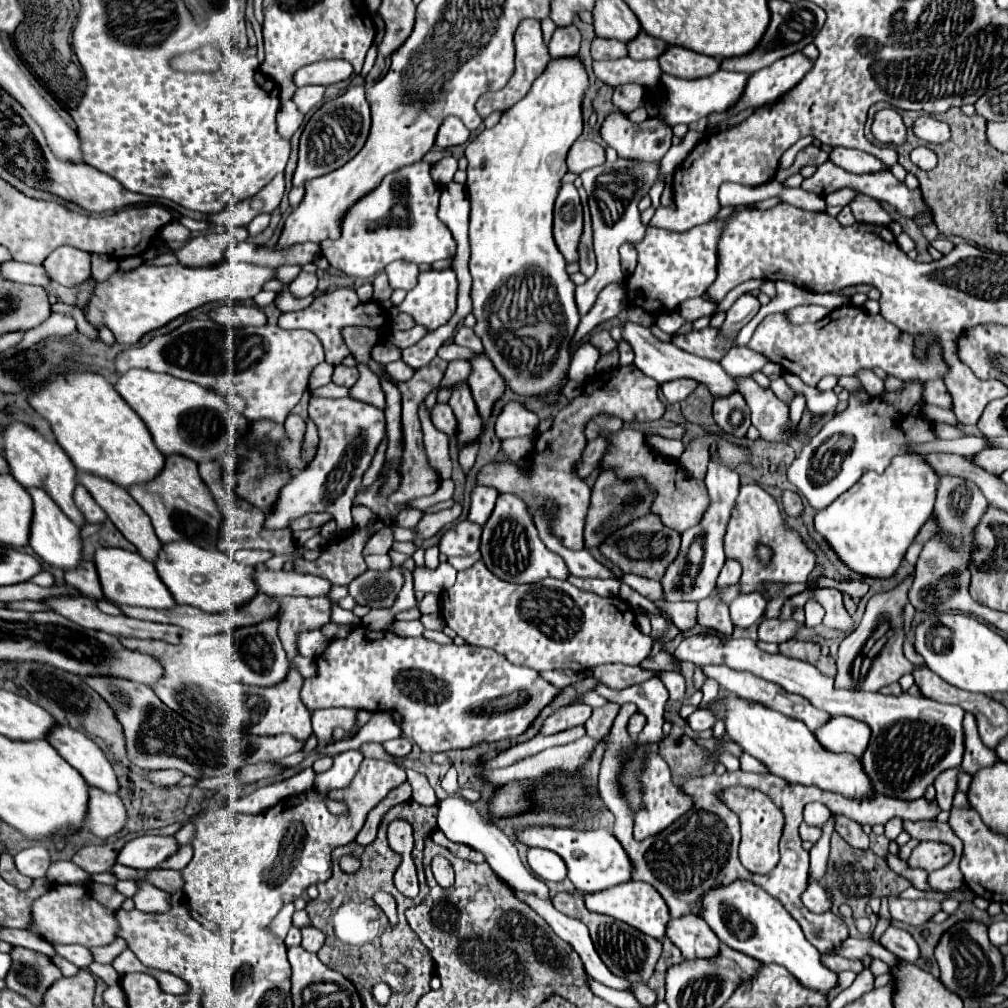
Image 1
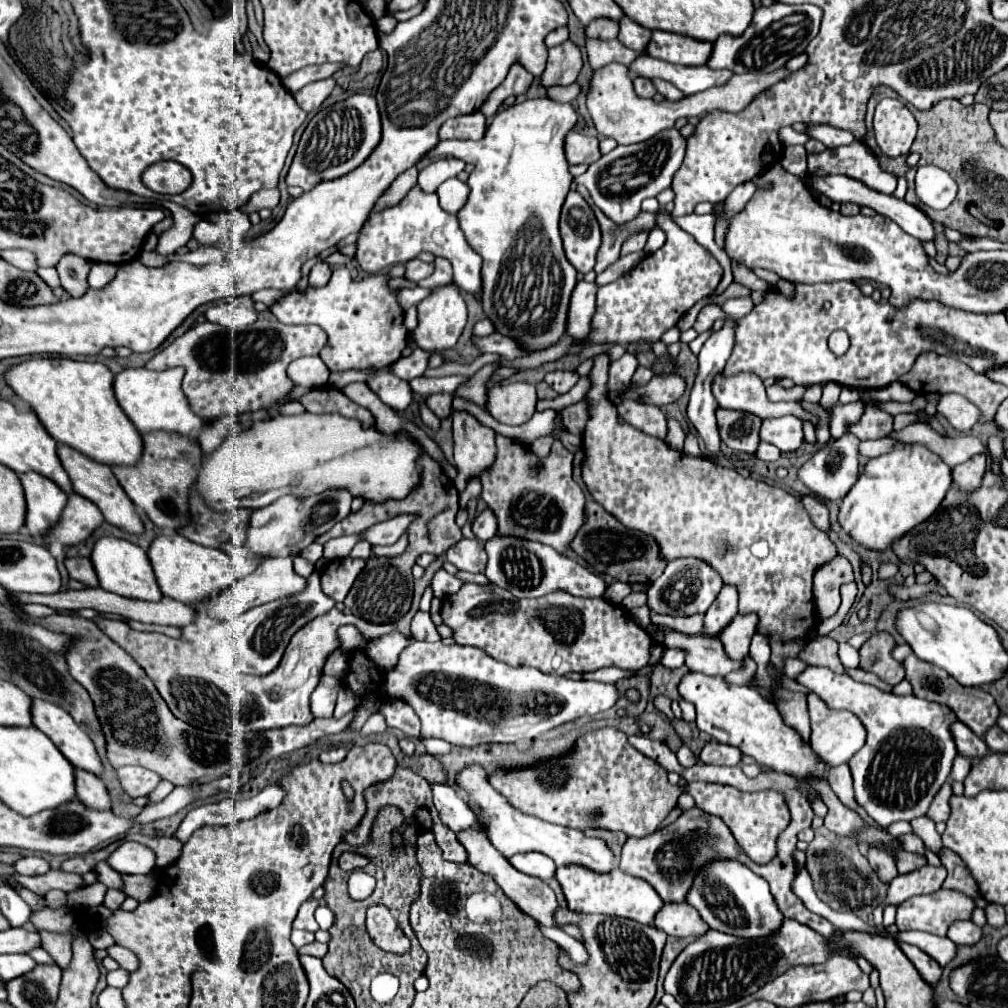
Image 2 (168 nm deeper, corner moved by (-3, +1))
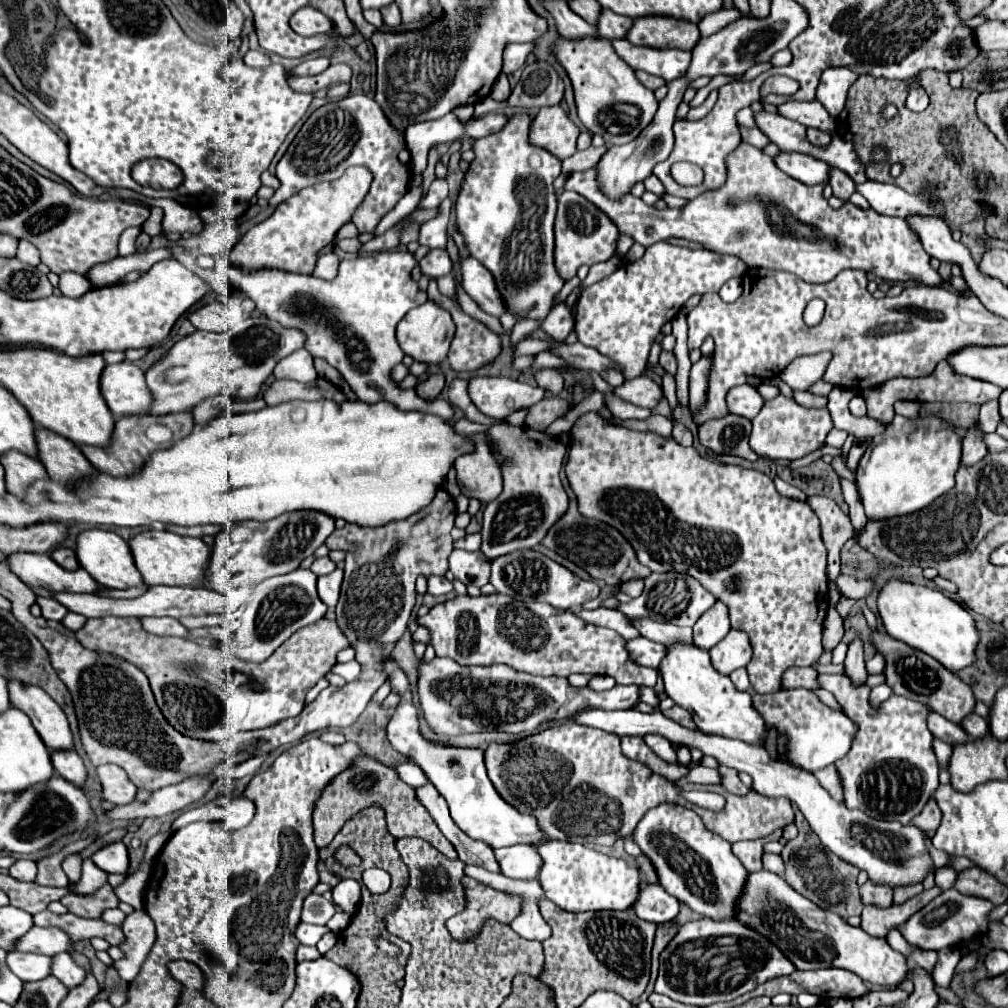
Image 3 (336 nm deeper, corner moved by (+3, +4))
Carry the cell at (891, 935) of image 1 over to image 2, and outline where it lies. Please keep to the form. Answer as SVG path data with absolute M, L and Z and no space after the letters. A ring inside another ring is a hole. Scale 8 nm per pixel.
M901 944L901 950L905 952L905 956L913 962L913 966L917 968L917 972L921 974L921 978L923 980L927 980L929 982L929 986L937 986L937 982L939 982L939 978L941 978L941 968L939 968L939 964L931 958L931 956L927 956L923 950L919 950L917 946L911 946L911 944Z

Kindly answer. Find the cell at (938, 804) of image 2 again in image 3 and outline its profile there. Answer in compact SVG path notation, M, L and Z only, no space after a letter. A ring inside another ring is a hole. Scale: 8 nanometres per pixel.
M925 807L911 823L923 831L931 831L931 829L935 831L941 823L941 811L939 807Z

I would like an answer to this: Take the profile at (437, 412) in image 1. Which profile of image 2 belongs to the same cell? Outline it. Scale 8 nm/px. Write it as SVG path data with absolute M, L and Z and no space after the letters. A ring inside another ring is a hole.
M431 394L425 402L439 418L447 418L451 414L451 394Z

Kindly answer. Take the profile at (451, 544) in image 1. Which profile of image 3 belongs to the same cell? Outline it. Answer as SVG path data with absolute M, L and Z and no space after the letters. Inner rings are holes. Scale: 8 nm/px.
M453 549L453 553L449 555L449 569L465 585L481 587L489 581L491 563L487 557L483 557L481 551Z

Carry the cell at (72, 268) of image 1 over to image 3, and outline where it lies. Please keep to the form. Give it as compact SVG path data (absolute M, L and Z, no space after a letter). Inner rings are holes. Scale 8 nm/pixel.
M65 271L59 275L59 289L67 297L81 297L83 293L87 293L91 289L91 283L85 277L81 277L79 273Z

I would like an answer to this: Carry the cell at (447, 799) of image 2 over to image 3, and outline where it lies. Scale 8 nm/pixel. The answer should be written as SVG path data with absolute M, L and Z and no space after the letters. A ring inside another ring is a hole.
M413 761L397 763L397 765L395 765L395 771L399 771L399 777L401 777L407 785L411 785L411 787L415 787L415 789L419 789L419 787L423 787L423 785L429 783L429 779L427 779L427 775L423 773L423 769L421 769L419 765L415 765Z

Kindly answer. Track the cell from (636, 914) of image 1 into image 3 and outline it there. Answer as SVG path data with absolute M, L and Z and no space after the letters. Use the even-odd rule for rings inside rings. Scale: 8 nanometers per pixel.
M545 841L543 845L537 845L537 849L543 857L543 867L539 873L541 887L545 891L545 897L561 909L629 911L635 905L641 889L641 877L635 865L587 849L581 843L569 841Z

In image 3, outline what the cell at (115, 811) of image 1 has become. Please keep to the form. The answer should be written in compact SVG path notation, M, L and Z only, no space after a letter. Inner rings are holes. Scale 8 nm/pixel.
M71 751L71 753L51 753L53 757L53 767L55 771L67 779L69 783L73 783L75 787L83 787L85 779L87 779L87 769L83 765L83 759Z

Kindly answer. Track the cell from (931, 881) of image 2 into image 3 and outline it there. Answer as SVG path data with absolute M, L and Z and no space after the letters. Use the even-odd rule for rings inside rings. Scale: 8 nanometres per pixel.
M933 887L933 889L925 889L923 893L919 893L917 897L907 899L905 903L897 905L889 905L889 907L879 907L879 905L867 905L863 909L863 921L861 921L861 929L871 933L873 937L885 937L889 929L897 927L899 923L907 921L907 917L911 917L911 913L919 911L923 905L927 905L931 899L935 899L935 895L941 893L941 887Z

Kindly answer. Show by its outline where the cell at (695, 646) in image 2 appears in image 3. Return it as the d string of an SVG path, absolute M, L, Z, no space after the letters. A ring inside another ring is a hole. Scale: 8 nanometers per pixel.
M635 619L633 625L641 633L641 637L651 639L655 643L663 645L693 645L693 631L691 627L679 627L673 623L663 623L663 621L651 621L651 619Z

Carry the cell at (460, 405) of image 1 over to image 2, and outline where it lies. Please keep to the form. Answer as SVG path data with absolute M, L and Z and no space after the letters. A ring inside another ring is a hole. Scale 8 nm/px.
M467 412L453 414L453 438L455 438L455 488L465 490L471 478L481 476L495 462L495 432L479 424Z

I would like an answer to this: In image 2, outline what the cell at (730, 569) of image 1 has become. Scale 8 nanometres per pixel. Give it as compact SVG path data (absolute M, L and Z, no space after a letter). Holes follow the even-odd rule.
M723 586L717 600L711 604L703 618L703 630L701 634L707 636L719 636L725 626L733 622L733 616L737 616L737 590L733 586Z

